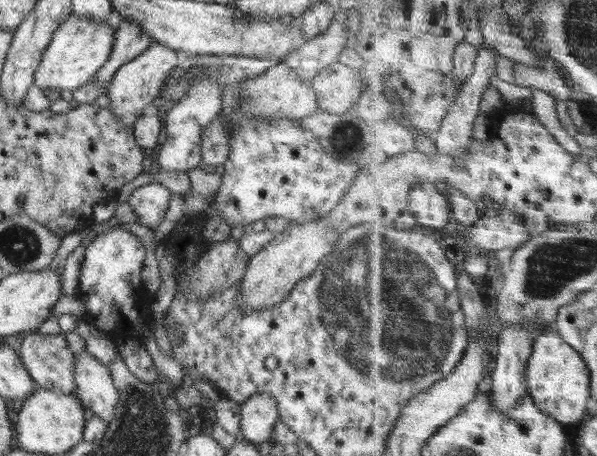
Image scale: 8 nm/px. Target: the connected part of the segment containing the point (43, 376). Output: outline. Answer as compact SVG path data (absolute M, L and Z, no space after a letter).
M34 331L21 341L19 357L29 372L37 387L53 389L65 395L77 396L77 385L73 379L73 368L75 368L75 355L71 352L65 341L65 336L60 334L43 334Z

